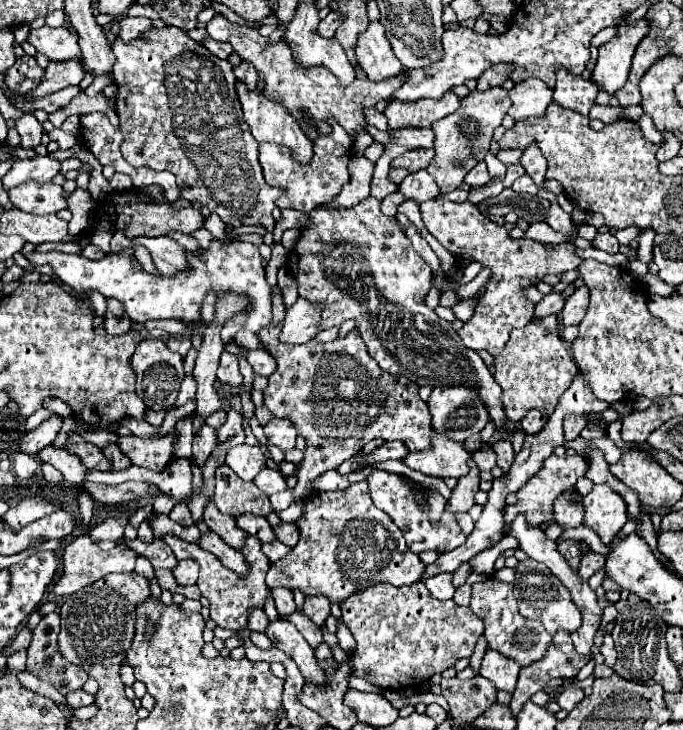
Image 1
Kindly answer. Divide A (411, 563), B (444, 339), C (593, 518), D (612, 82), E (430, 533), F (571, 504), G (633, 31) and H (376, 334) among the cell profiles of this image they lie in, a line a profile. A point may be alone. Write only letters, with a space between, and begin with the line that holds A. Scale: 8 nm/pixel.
A
B H
C
D G
E
F

